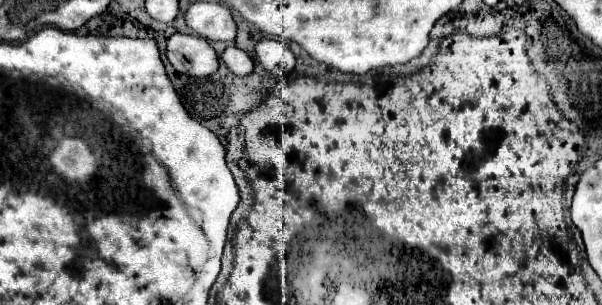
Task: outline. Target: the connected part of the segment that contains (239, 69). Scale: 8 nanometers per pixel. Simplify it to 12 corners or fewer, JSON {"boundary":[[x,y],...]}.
{"boundary":[[228,46],[222,60],[228,70],[248,76],[252,58],[236,46]]}

